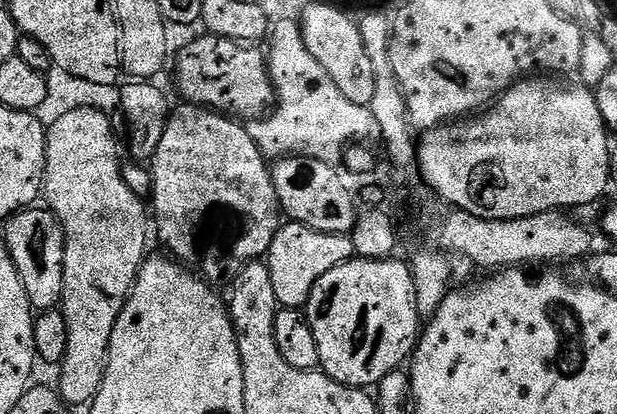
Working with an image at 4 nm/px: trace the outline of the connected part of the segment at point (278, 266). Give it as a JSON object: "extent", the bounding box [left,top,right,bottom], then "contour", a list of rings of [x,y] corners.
{"extent":[264,222,354,310],"contour":[[[286,222],[279,228],[276,238],[272,238],[272,246],[264,262],[272,274],[272,287],[276,289],[279,305],[302,310],[312,294],[312,286],[316,286],[328,270],[336,270],[336,266],[353,259],[354,247],[349,235],[324,234],[303,224]]]}

